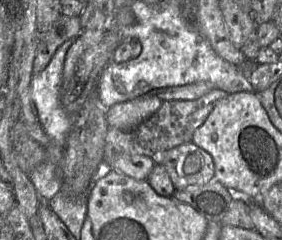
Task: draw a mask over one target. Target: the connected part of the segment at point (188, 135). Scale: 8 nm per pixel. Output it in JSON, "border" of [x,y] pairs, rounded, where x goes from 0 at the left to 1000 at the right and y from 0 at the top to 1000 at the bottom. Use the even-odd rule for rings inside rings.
{"border":[[[755,371],[688,417],[578,421],[557,467],[468,542],[387,525],[372,575],[365,683],[397,700],[404,671],[429,646],[511,646],[532,654],[550,683],[574,683],[599,625],[681,588],[695,538],[727,508],[762,438],[805,396],[798,379]]]}

